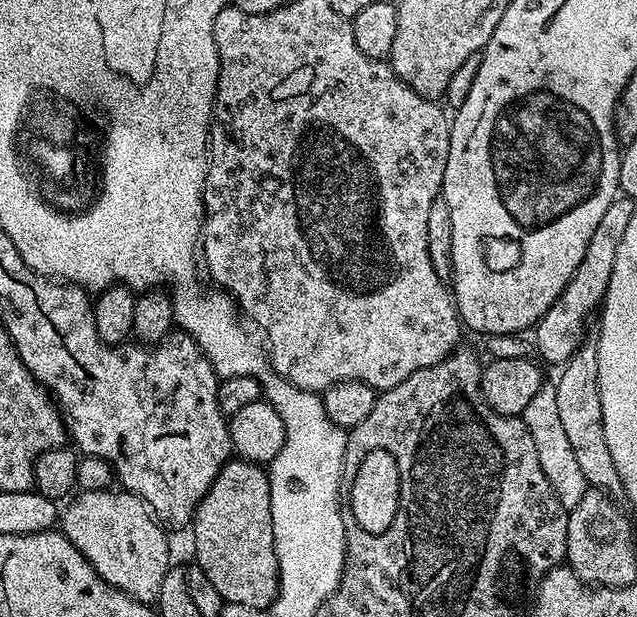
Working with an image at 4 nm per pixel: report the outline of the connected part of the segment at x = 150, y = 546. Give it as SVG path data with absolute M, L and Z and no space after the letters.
M113 488L79 492L69 502L71 505L61 510L61 530L107 581L131 590L157 590L166 570L172 565L170 537L137 493L114 492Z

